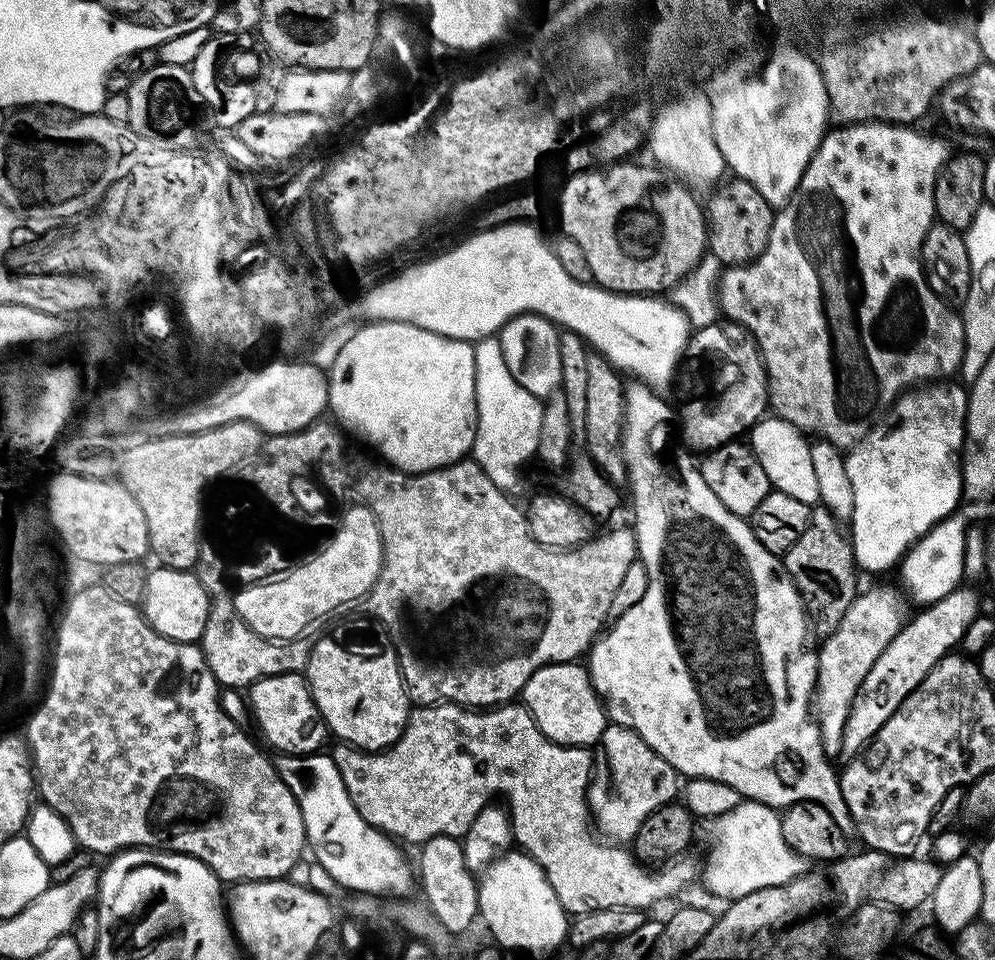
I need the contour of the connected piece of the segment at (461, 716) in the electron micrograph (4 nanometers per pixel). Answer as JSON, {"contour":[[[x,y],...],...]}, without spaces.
{"contour":[[[447,702],[425,704],[409,711],[404,733],[383,752],[366,752],[343,742],[335,746],[336,749],[331,749],[331,758],[337,764],[358,814],[396,842],[405,840],[419,846],[435,836],[463,838],[474,818],[497,799],[495,796],[500,791],[504,791],[508,795],[513,841],[519,851],[544,871],[558,902],[568,914],[607,908],[648,910],[651,904],[678,895],[695,876],[697,879],[698,868],[688,858],[677,858],[659,870],[649,870],[627,847],[598,838],[590,823],[588,806],[593,753],[588,748],[568,748],[545,738],[542,730],[538,730],[535,718],[519,703],[509,702],[487,710],[473,710]]]}

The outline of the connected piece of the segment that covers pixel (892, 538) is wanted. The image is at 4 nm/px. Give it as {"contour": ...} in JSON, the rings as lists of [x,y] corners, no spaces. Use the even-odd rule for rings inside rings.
{"contour":[[[952,382],[945,384],[945,388],[924,386],[901,395],[890,409],[900,421],[881,436],[865,436],[843,461],[854,494],[850,539],[857,569],[893,571],[913,544],[961,507],[968,396]]]}

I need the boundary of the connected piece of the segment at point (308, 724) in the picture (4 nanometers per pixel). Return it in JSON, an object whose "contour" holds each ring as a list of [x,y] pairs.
{"contour":[[[287,672],[286,674],[274,674],[261,680],[256,680],[246,692],[247,711],[250,713],[250,720],[256,723],[260,731],[259,739],[265,745],[273,748],[273,753],[284,753],[292,756],[306,756],[312,753],[319,753],[325,746],[324,739],[329,739],[330,733],[318,706],[314,702],[312,692],[308,689],[308,681],[299,672]]]}

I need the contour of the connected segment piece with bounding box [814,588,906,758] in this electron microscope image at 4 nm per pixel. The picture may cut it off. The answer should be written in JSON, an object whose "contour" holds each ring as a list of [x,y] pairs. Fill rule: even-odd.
{"contour":[[[872,588],[869,592],[861,591],[857,595],[850,610],[846,610],[842,622],[838,622],[838,630],[834,630],[834,634],[827,636],[819,645],[814,716],[820,728],[820,741],[825,756],[839,757],[846,718],[852,709],[856,691],[862,686],[866,674],[870,674],[870,666],[878,662],[878,654],[890,646],[905,623],[906,615],[899,596],[888,588]]]}

